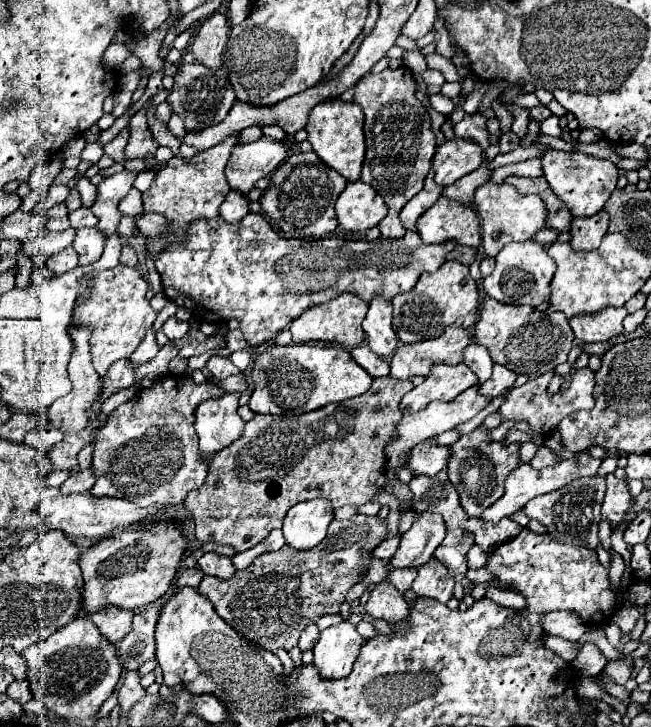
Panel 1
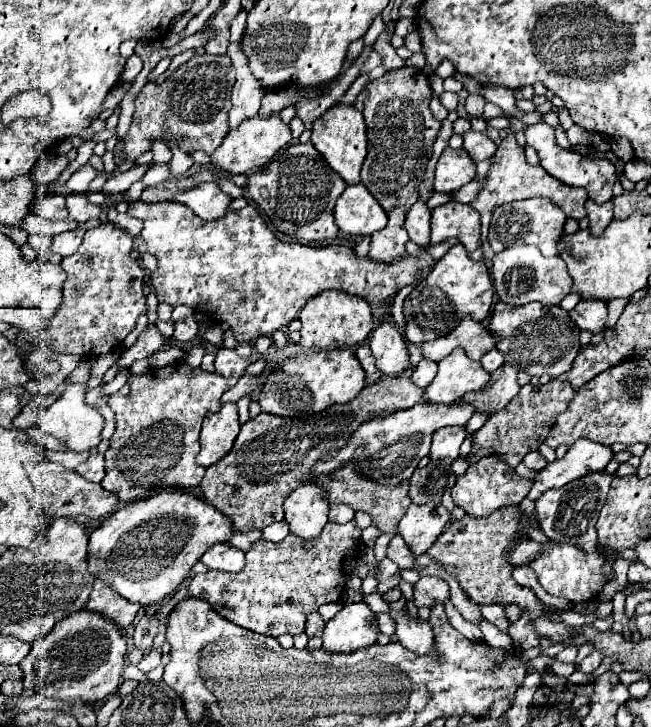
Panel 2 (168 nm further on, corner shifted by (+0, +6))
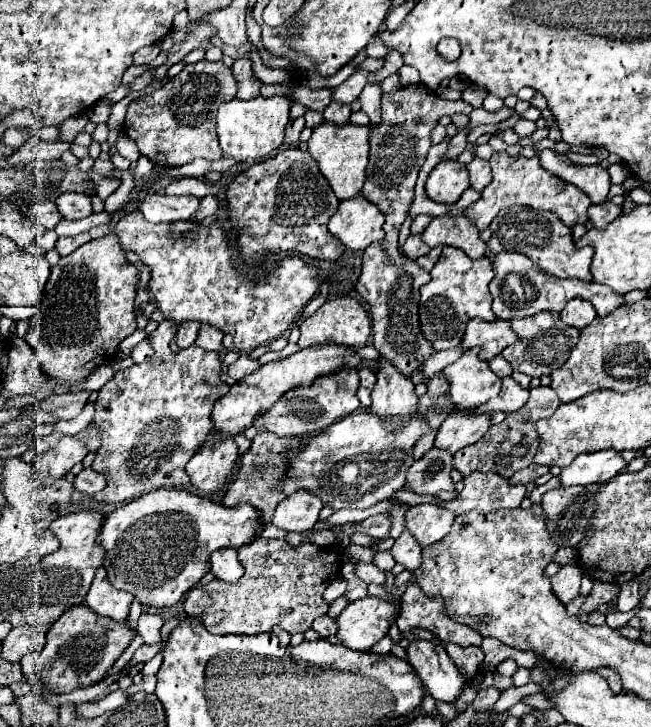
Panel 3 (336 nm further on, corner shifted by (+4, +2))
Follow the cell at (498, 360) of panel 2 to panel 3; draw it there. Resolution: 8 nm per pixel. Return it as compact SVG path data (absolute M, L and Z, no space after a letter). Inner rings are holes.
M497 355L497 357L493 357L491 361L489 361L489 367L491 367L491 371L497 375L497 377L507 377L507 375L511 375L511 365L501 357L501 355Z

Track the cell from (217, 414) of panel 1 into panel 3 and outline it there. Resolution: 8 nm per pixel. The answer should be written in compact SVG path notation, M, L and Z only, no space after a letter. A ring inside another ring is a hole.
M211 431L203 447L187 463L185 471L199 491L215 493L231 479L237 457L239 449L235 441L231 437L225 439L221 433Z

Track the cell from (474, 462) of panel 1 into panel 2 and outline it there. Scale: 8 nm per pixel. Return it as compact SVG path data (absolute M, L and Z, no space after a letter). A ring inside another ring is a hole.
M487 455L483 457L479 463L475 463L473 467L467 469L465 475L457 477L457 483L451 491L455 505L459 505L461 509L465 509L467 515L473 517L487 517L493 511L507 507L507 505L517 505L519 501L523 501L527 497L531 489L531 481L529 479L521 479L513 467L509 467L505 461L497 459L495 455Z

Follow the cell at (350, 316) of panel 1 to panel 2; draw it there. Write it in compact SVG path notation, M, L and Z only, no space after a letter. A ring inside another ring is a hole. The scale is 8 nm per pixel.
M323 291L307 301L299 313L301 321L301 345L305 349L341 349L363 343L373 331L373 315L369 303L359 295L345 291Z

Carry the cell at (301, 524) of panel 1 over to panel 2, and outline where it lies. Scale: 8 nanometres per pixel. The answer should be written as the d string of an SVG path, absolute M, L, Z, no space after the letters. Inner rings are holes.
M305 483L285 499L283 509L291 533L303 539L313 539L327 523L327 489L315 483Z

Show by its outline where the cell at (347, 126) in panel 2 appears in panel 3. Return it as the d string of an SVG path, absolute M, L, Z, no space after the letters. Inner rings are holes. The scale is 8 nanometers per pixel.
M323 121L321 125L313 127L313 135L309 139L309 153L317 161L319 171L327 177L337 199L341 201L353 199L355 195L361 193L365 167L369 161L369 127L367 125L353 125L353 123L335 125L335 123Z

